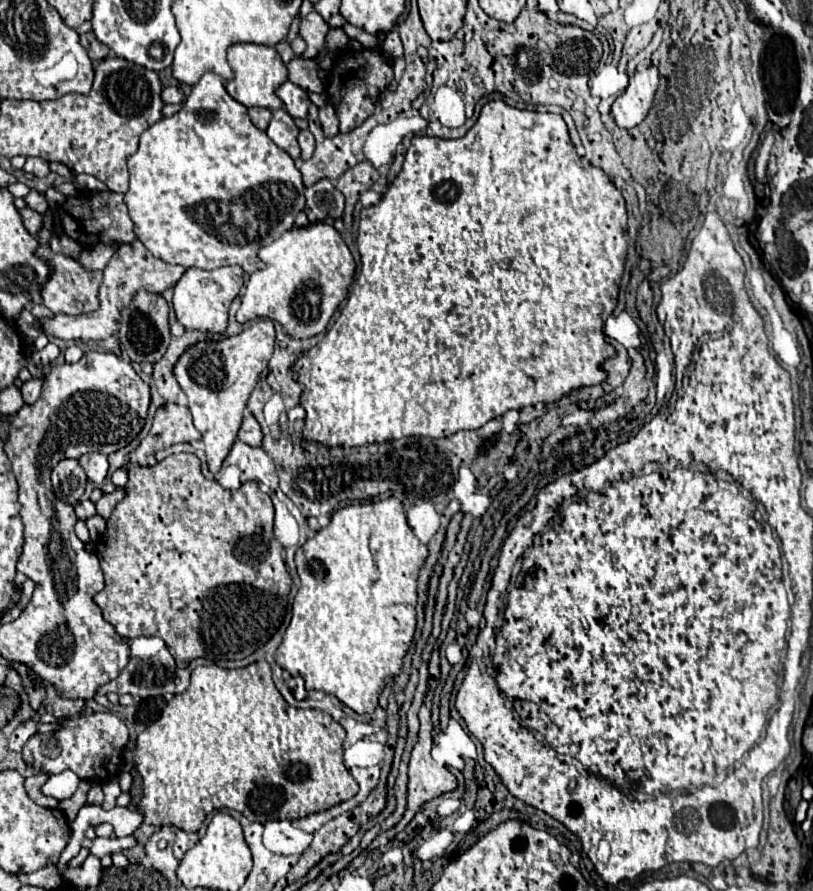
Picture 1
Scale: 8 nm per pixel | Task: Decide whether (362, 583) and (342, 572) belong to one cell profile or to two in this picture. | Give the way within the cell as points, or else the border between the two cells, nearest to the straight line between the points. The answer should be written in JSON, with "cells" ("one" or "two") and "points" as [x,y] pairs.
{"cells":"one","points":[[351,578]]}

